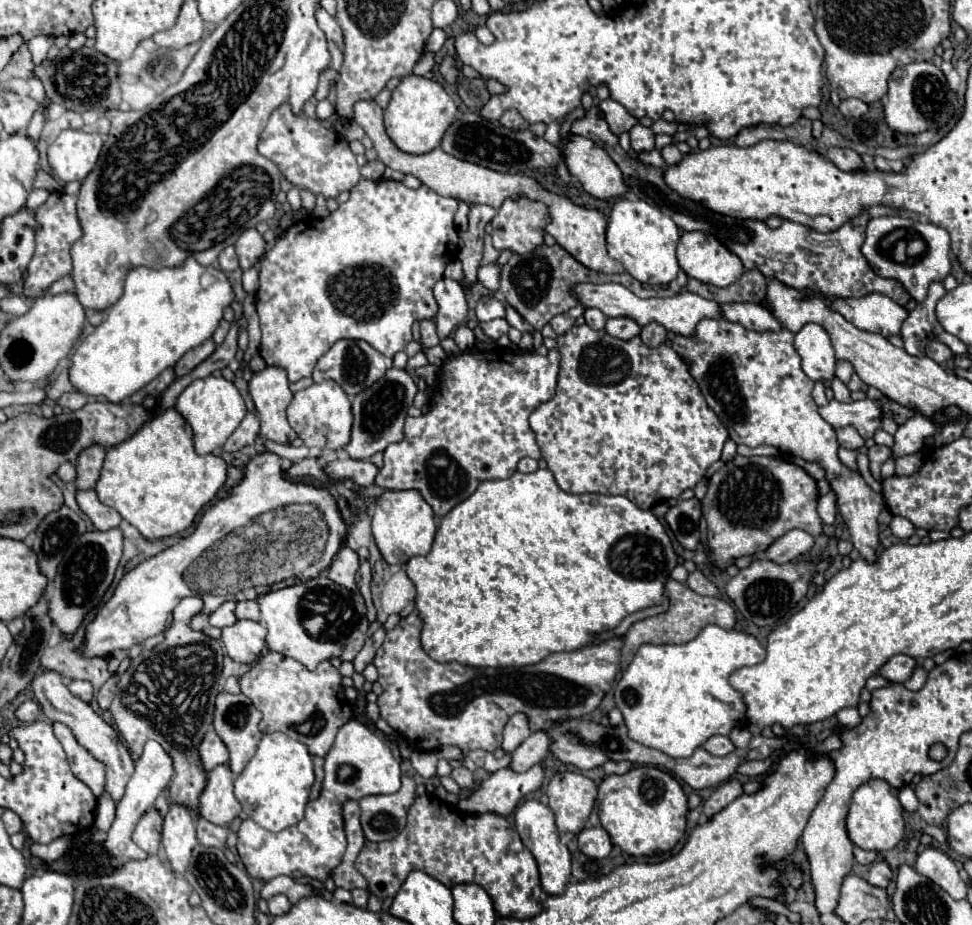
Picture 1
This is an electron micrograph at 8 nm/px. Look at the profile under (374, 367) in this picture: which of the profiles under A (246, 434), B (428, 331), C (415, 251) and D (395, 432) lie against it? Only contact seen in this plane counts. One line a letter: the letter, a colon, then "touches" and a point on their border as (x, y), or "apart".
A: apart
B: apart
C: touches (350, 339)
D: touches (373, 383)

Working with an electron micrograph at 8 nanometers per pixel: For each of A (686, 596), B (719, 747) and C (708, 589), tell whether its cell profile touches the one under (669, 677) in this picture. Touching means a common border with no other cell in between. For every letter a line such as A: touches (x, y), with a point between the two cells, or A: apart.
A: touches (677, 643)
B: touches (713, 735)
C: apart

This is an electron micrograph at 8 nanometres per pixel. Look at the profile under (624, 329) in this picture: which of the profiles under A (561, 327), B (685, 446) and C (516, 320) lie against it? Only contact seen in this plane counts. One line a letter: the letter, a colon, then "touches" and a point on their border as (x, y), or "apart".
A: apart
B: touches (619, 337)
C: apart

